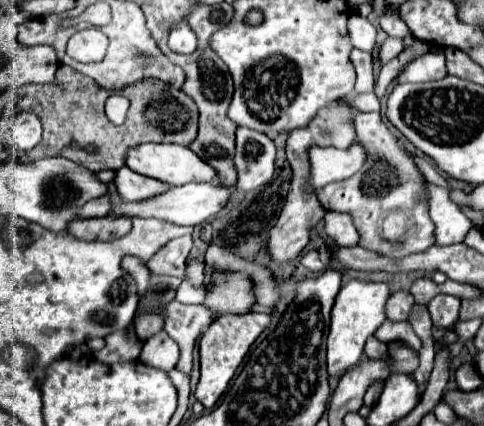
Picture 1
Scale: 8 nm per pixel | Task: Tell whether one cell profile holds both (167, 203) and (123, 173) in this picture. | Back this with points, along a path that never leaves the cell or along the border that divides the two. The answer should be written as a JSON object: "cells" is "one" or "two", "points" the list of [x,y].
{"cells":"two","points":[[123,201],[147,201],[148,198],[157,197],[161,193],[167,192],[171,187]]}

